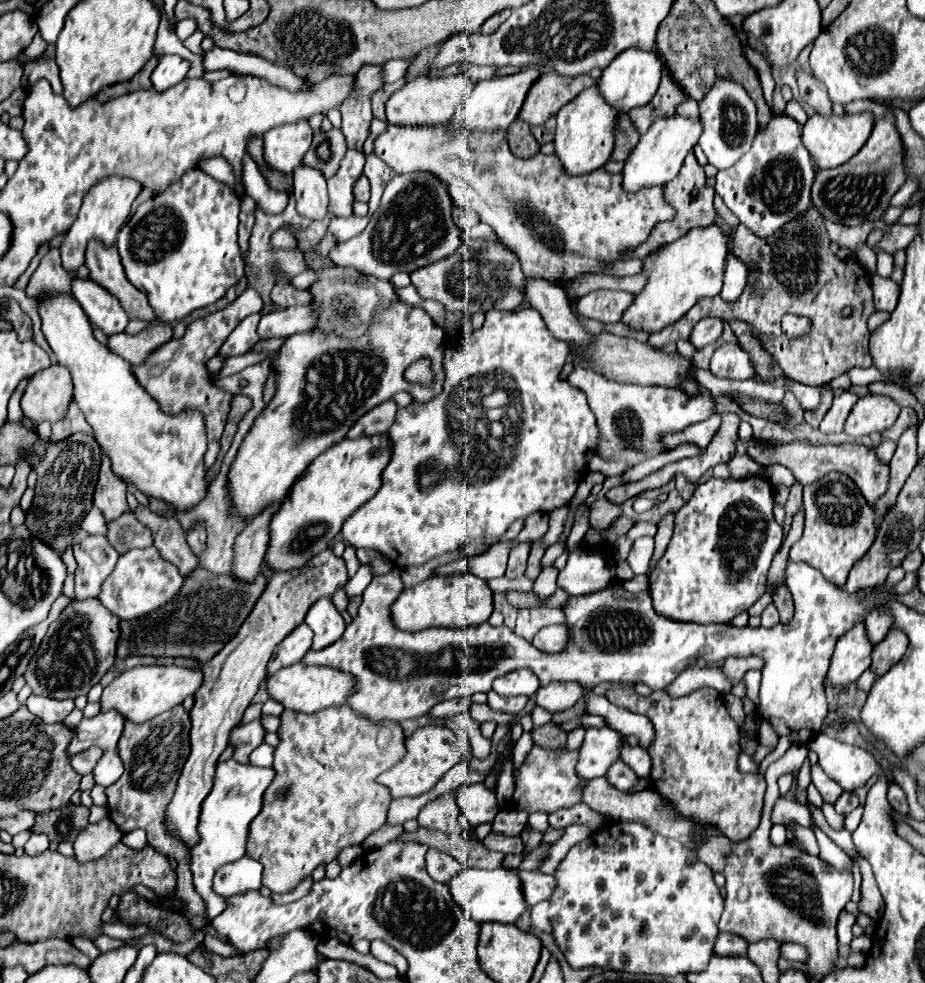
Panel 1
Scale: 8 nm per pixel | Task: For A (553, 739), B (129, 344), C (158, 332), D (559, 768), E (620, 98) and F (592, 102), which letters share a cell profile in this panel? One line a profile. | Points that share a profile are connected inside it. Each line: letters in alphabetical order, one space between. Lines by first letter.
A
B C
D
E
F

